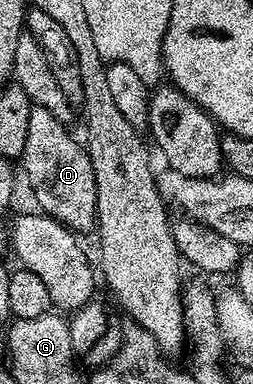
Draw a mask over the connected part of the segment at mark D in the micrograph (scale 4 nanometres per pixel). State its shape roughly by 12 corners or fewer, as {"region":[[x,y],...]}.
{"region":[[34,106],[20,161],[40,213],[97,224],[86,147]]}

